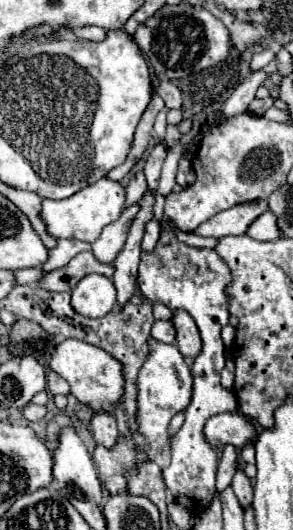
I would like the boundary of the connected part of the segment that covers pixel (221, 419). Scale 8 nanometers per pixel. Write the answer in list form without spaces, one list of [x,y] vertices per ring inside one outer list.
[[[220,413],[208,419],[204,425],[204,435],[216,449],[222,449],[224,445],[242,449],[248,443],[256,443],[258,431],[242,413]]]

